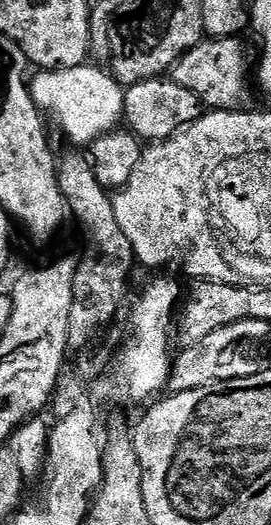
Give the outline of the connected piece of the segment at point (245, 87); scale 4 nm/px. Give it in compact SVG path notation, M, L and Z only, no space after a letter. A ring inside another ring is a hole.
M205 38L194 49L190 49L176 62L170 77L182 89L190 89L200 98L205 108L214 111L234 111L243 108L252 99L252 87L248 84L248 51L243 38Z

